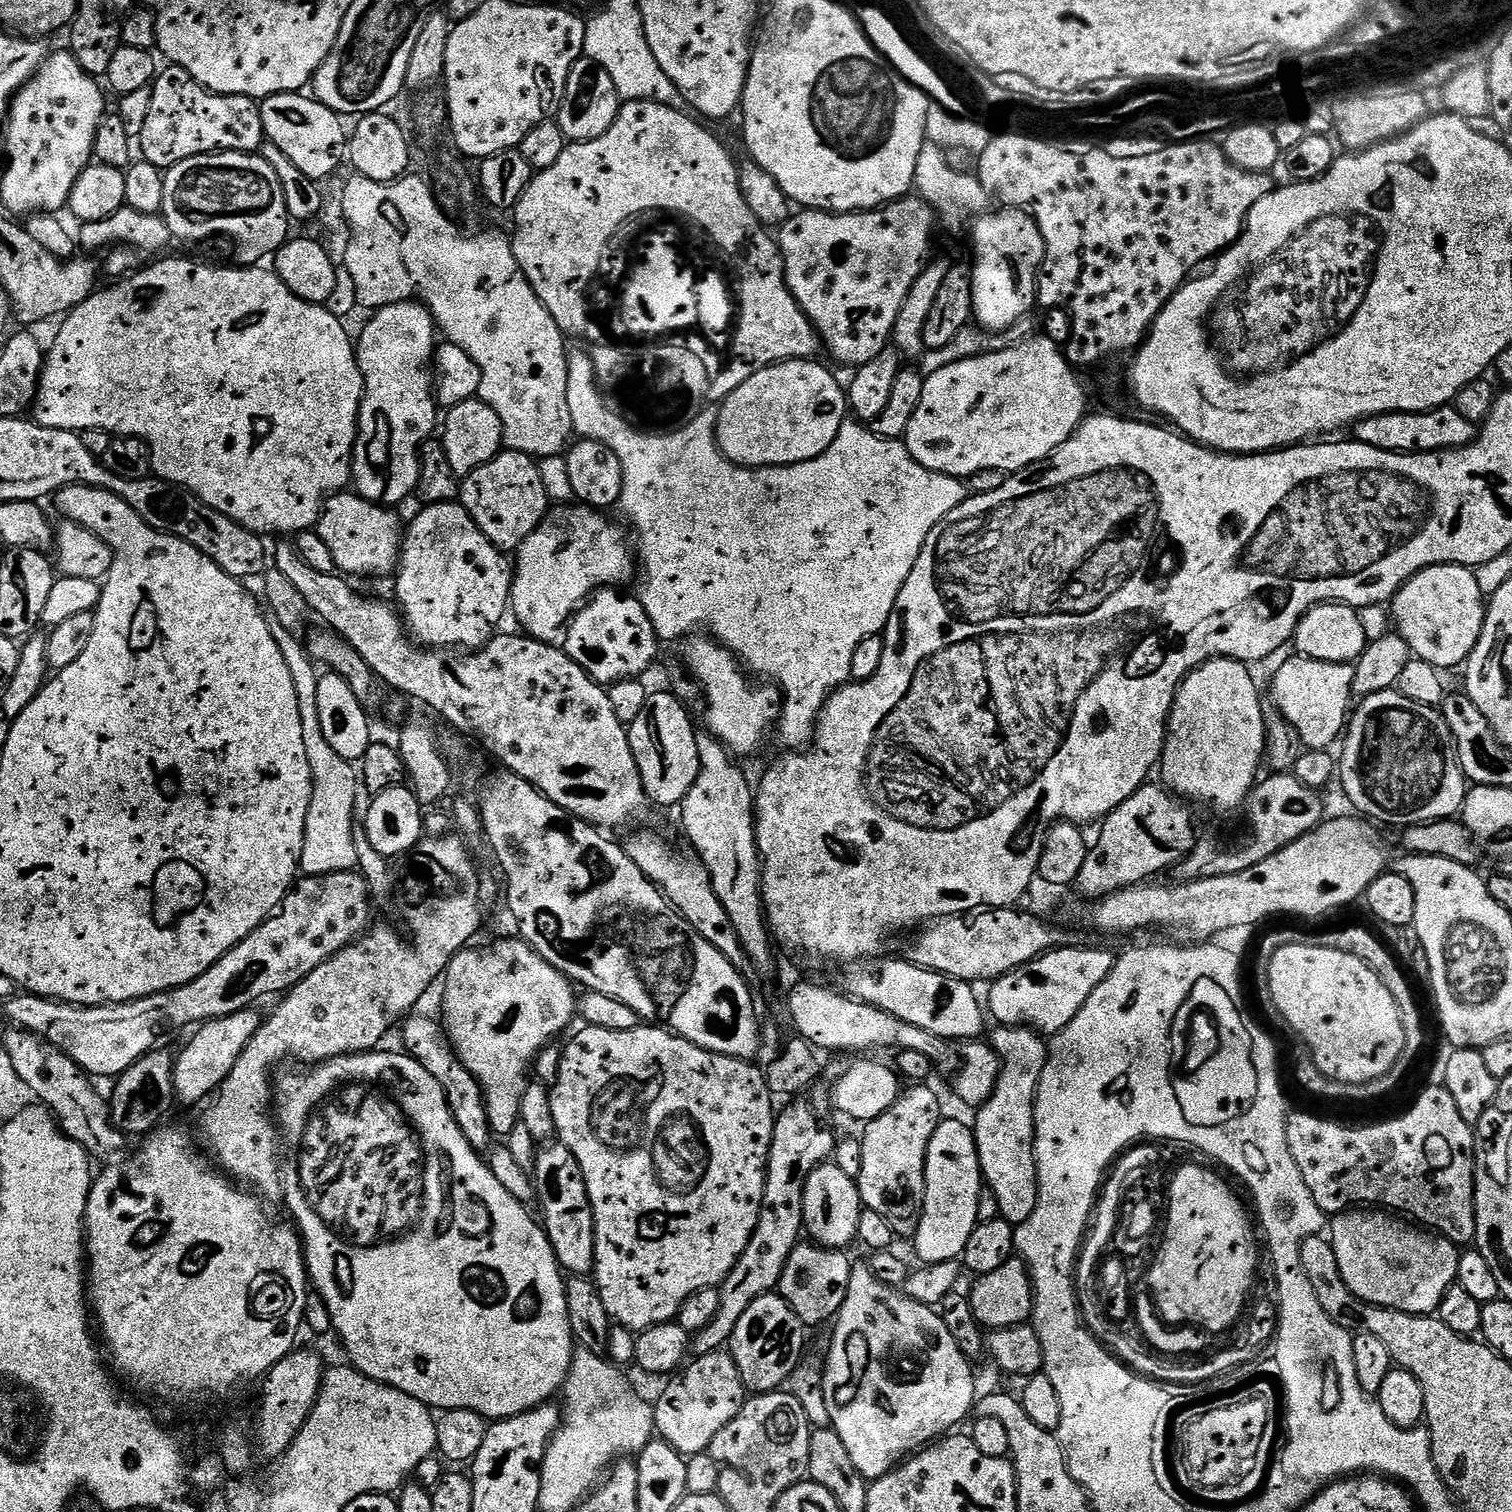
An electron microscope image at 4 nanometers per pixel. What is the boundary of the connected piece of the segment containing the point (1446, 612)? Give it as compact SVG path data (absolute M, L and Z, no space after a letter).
M1439 564L1422 570L1400 587L1390 604L1394 628L1417 660L1430 662L1437 670L1459 669L1482 634L1486 592L1477 573L1457 564Z

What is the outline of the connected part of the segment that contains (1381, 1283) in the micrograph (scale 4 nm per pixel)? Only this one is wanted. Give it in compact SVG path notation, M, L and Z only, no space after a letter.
M1349 1210L1333 1215L1330 1220L1332 1249L1346 1286L1358 1298L1380 1308L1393 1308L1412 1316L1427 1316L1439 1309L1446 1290L1457 1283L1461 1249L1439 1234L1403 1222L1408 1223L1384 1210Z

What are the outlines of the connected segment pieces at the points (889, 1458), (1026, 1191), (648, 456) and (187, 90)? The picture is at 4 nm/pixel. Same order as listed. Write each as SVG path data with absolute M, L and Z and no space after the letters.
M853 1263L850 1274L850 1286L846 1290L846 1298L840 1307L840 1313L834 1318L832 1328L832 1341L828 1344L828 1357L822 1365L822 1387L825 1394L826 1407L831 1420L830 1427L836 1431L838 1438L846 1446L858 1474L862 1474L865 1480L871 1482L882 1478L887 1472L892 1471L905 1458L911 1457L920 1451L921 1448L933 1443L937 1438L951 1433L955 1424L960 1424L964 1419L967 1421L973 1415L978 1391L976 1392L976 1376L972 1373L973 1361L966 1359L958 1342L950 1335L950 1330L946 1330L946 1322L942 1322L939 1311L935 1307L923 1304L917 1300L911 1300L905 1296L903 1291L886 1286L874 1278L871 1267L867 1263Z
M1000 1026L990 1037L992 1049L1000 1055L1000 1077L994 1094L975 1113L976 1145L985 1185L992 1188L996 1208L1009 1224L1020 1224L1038 1202L1036 1173L1036 1091L1048 1061L1049 1045L1041 1033L1028 1026Z
M587 351L580 352L577 356L575 353L569 365L568 397L573 433L585 440L597 440L602 446L614 450L614 454L618 454L618 462L622 462L624 485L618 512L632 523L634 548L638 553L638 584L640 580L638 599L646 610L646 618L650 618L657 637L667 642L671 636L688 638L697 630L703 630L716 643L737 657L749 673L761 672L764 675L761 677L767 678L779 687L782 693L782 707L778 721L778 736L780 732L780 740L785 744L785 749L800 750L811 745L816 720L820 717L820 711L824 709L829 696L852 680L854 650L862 642L866 642L866 638L883 633L894 610L894 602L898 602L898 594L906 578L910 578L910 570L914 570L914 562L918 562L918 554L922 554L922 546L930 530L941 524L950 514L950 510L954 510L966 498L965 481L954 476L938 474L934 470L926 470L926 466L914 462L903 439L883 440L878 434L866 430L863 423L852 418L845 419L844 425L838 430L838 438L834 438L828 450L818 458L801 464L785 464L779 468L745 468L729 462L716 441L715 411L700 412L692 422L676 433L647 436L644 432L635 432L614 409L604 405L606 396L597 383L595 366Z
M168 66L151 85L153 101L138 139L138 152L161 170L172 168L186 158L214 152L256 154L266 143L262 114L257 101L248 96L220 96L203 88L186 70Z

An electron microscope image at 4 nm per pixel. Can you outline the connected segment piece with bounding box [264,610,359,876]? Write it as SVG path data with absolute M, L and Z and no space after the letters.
M271 610L265 611L264 617L266 622L270 626L270 634L274 634L274 642L278 642L278 650L282 650L282 658L286 658L286 666L290 670L290 678L294 678L294 690L298 690L298 710L302 714L302 730L304 731L304 737L306 738L306 754L310 758L312 763L312 801L310 802L310 810L308 811L308 818L306 820L306 834L304 835L304 853L300 859L300 868L309 876L325 876L326 874L334 874L335 872L351 872L358 865L358 853L354 848L354 830L358 826L357 821L352 821L356 816L356 784L358 788L358 776L352 773L353 765L349 761L339 757L334 752L333 747L330 746L326 738L323 736L322 724L319 722L319 710L318 710L318 682L320 676L318 675L318 665L315 660L308 654L307 647L302 643L301 637L295 632L286 630L286 626L282 626L282 622L278 622L278 618Z

